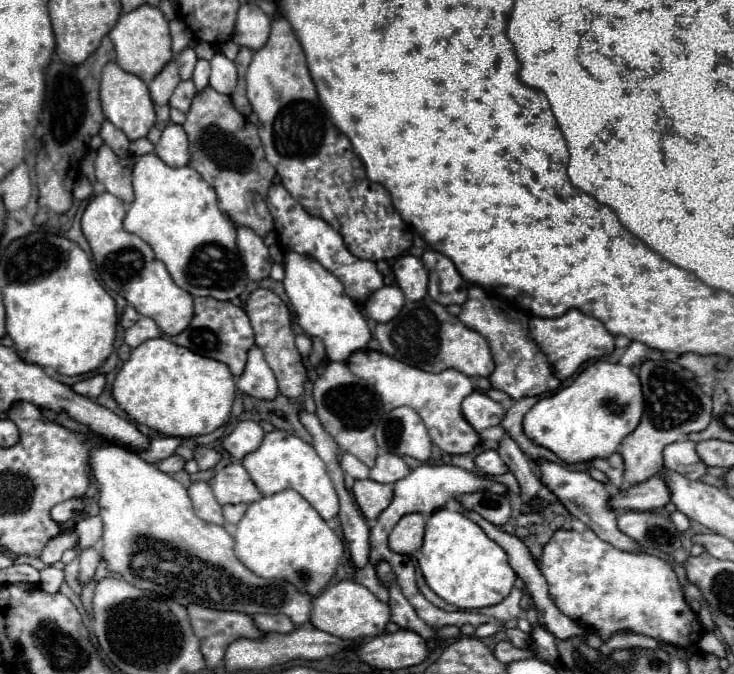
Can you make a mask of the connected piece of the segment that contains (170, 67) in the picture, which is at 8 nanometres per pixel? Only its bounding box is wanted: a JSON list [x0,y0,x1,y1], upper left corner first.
[150,59,180,105]

